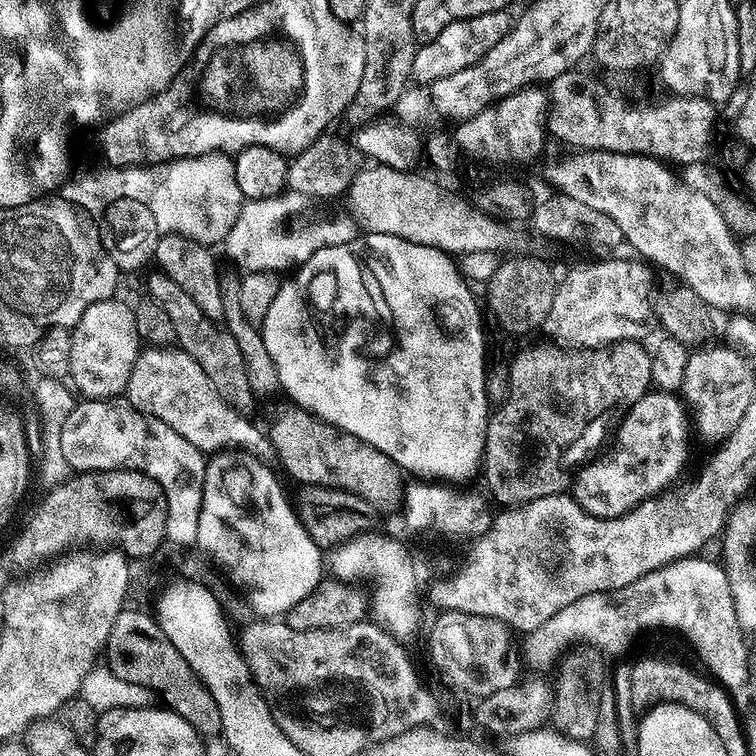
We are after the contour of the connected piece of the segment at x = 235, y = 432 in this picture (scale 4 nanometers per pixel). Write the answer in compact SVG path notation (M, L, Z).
M148 346L141 351L130 374L126 400L133 408L147 416L166 422L170 430L182 434L186 442L190 442L198 451L205 454L215 454L225 446L231 445L228 443L231 442L232 436L252 436L256 432L255 426L250 422L252 420L247 415L240 415L224 402L198 362L177 346Z

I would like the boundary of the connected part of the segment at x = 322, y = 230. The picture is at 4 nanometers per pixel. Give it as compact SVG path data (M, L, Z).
M281 194L265 200L249 200L244 204L233 228L223 239L229 256L236 262L237 269L250 272L278 272L295 269L310 259L318 250L335 244L345 244L357 239L358 228L351 219L332 220L326 224L316 224L305 232L284 232L284 219L296 212L302 204L301 197L293 194Z

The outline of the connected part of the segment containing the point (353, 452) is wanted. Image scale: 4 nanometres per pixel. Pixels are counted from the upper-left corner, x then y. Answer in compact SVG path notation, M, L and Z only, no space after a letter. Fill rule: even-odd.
M295 406L272 426L272 448L280 464L301 485L313 484L340 488L360 496L377 513L392 512L401 507L405 497L406 480L402 470L382 450L340 431L332 424L319 420L312 412Z

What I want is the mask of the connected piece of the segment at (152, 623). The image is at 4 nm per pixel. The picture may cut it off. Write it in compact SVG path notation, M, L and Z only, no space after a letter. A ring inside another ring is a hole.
M132 606L125 607L123 612L118 614L118 618L114 618L114 626L110 630L110 638L108 639L108 646L106 649L106 658L109 658L108 661L109 667L112 669L116 675L121 676L124 680L128 682L134 682L138 686L146 686L147 688L152 689L153 693L166 696L170 702L168 702L171 711L178 713L178 715L183 718L186 722L190 722L190 726L192 729L198 733L200 733L201 737L209 738L208 736L217 735L220 732L220 727L222 726L222 714L218 712L218 702L215 701L215 698L212 696L210 690L207 685L203 683L200 676L197 675L195 669L191 668L189 664L186 662L186 658L182 658L182 654L178 654L178 650L174 650L174 646L170 642L170 638L166 638L166 634L160 628L160 625L156 622L155 615L149 614L148 616L144 612L139 612L138 609L132 608Z

